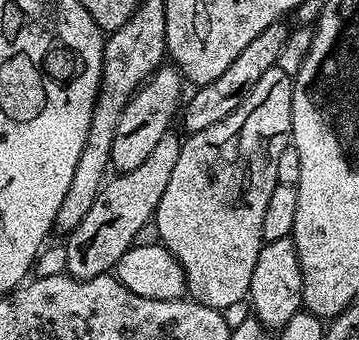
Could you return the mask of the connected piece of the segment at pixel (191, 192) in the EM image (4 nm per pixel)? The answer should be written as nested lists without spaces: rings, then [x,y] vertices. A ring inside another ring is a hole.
[[[277,66],[269,68],[260,78],[260,82],[256,82],[250,87],[246,97],[240,102],[240,106],[236,106],[236,110],[232,110],[232,114],[228,114],[228,118],[216,122],[216,126],[208,126],[208,130],[189,133],[182,140],[180,158],[176,162],[176,167],[172,170],[172,178],[168,181],[168,186],[164,189],[164,195],[160,198],[160,206],[156,206],[152,223],[154,229],[158,232],[158,240],[160,243],[175,256],[184,270],[184,274],[186,275],[186,290],[189,299],[197,300],[199,304],[221,310],[232,306],[232,302],[246,300],[250,295],[252,270],[256,270],[256,258],[260,254],[264,243],[262,239],[264,210],[268,207],[268,198],[272,198],[272,190],[279,184],[278,175],[276,174],[276,162],[280,162],[280,154],[288,147],[292,140],[290,127],[292,126],[293,89],[294,82],[291,76],[284,74],[284,70],[280,70]]]

